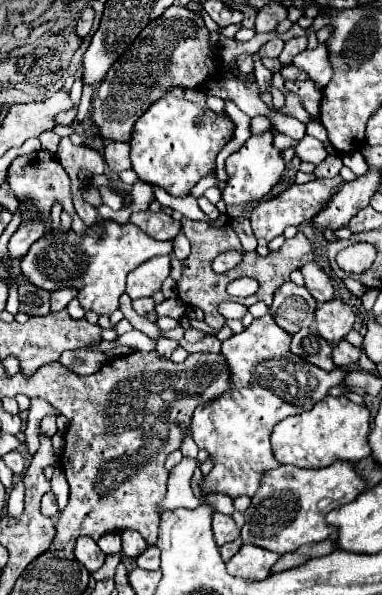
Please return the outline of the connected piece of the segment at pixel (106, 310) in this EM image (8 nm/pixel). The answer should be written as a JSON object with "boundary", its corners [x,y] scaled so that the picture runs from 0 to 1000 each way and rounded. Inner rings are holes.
{"boundary":[[[285,373],[275,397],[254,403],[249,397],[202,397],[196,390],[123,390],[102,400],[55,437],[55,454],[81,477],[118,484],[128,491],[170,481],[196,481],[207,487],[202,501],[223,521],[243,521],[259,531],[291,528],[312,518],[312,497],[327,491],[327,467],[338,454],[369,447],[406,430],[437,430],[453,424],[448,407],[416,407],[385,397],[369,383],[343,373],[306,376]]]}

